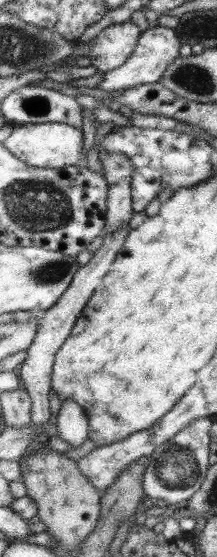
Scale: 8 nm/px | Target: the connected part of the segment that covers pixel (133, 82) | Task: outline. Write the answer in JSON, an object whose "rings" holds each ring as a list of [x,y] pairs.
{"rings":[[[161,26],[147,28],[145,32],[139,35],[138,44],[135,45],[131,56],[121,66],[103,73],[101,82],[94,88],[103,90],[104,93],[111,93],[111,91],[123,91],[141,84],[157,83],[165,68],[179,56],[181,42],[172,30]]]}

